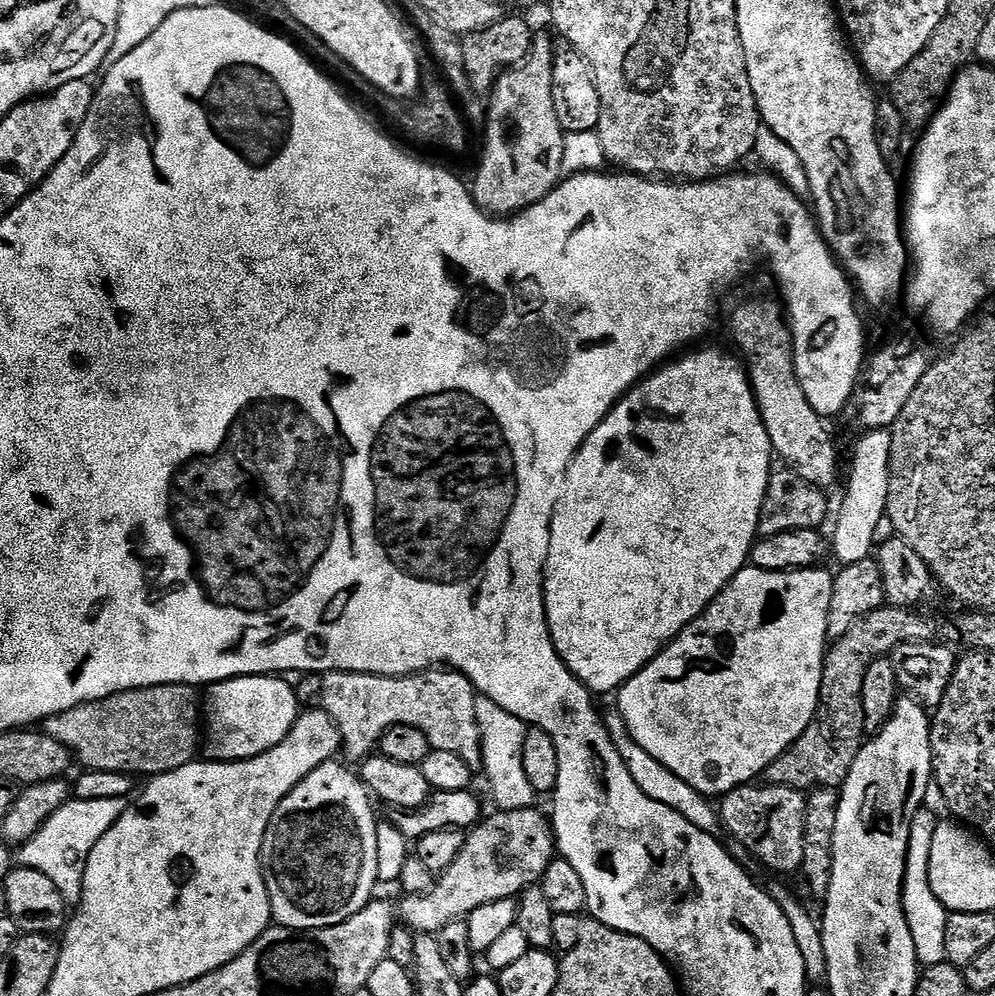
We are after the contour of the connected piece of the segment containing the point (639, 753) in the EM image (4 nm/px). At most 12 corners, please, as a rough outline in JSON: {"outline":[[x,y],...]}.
{"outline":[[619,711],[603,721],[646,798],[698,830],[722,825],[713,801],[632,740]]}

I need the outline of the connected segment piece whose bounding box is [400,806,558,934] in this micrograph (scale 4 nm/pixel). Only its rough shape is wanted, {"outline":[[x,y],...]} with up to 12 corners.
{"outline":[[539,807],[485,815],[400,916],[435,934],[539,885],[557,859]]}

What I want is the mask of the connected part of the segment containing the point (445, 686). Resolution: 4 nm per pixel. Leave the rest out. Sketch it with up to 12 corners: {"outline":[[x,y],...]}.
{"outline":[[326,672],[322,711],[343,755],[422,730],[481,767],[478,693],[462,673]]}

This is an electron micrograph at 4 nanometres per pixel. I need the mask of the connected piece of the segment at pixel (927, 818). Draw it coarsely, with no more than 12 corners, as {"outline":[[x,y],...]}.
{"outline":[[938,817],[910,822],[902,910],[923,967],[946,961],[949,911],[930,890]]}

